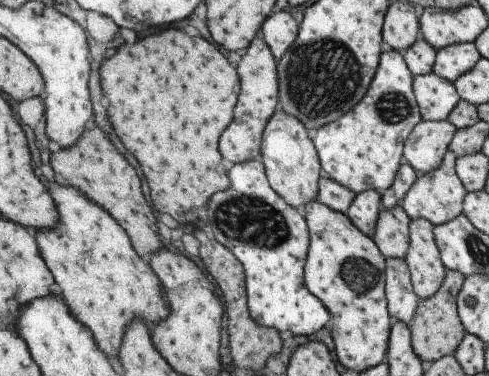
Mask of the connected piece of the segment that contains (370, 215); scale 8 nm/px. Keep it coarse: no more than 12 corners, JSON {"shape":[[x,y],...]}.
{"shape":[[380,192],[358,194],[345,213],[372,239],[381,209]]}

